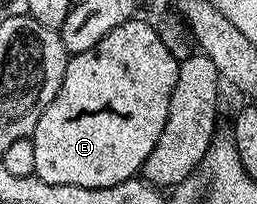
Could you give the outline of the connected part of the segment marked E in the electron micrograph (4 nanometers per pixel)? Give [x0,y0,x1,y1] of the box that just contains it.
[30,16,180,188]

